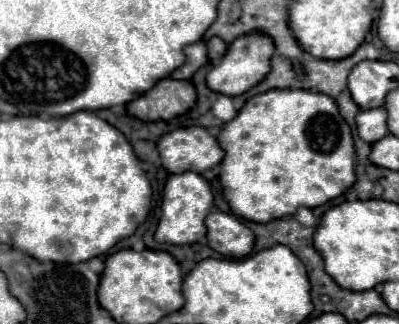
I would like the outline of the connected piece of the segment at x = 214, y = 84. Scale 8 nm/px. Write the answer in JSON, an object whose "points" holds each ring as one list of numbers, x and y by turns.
{"points":[[252,32,252,34,238,36,228,46,228,52,224,54,222,62,208,72,208,76,206,76,208,88,214,92,220,92,220,94,226,94,226,96,240,96,240,94,248,92,250,88,260,84,270,74,270,60,272,60,274,50,276,48,274,48,272,36,268,36,264,32]]}

